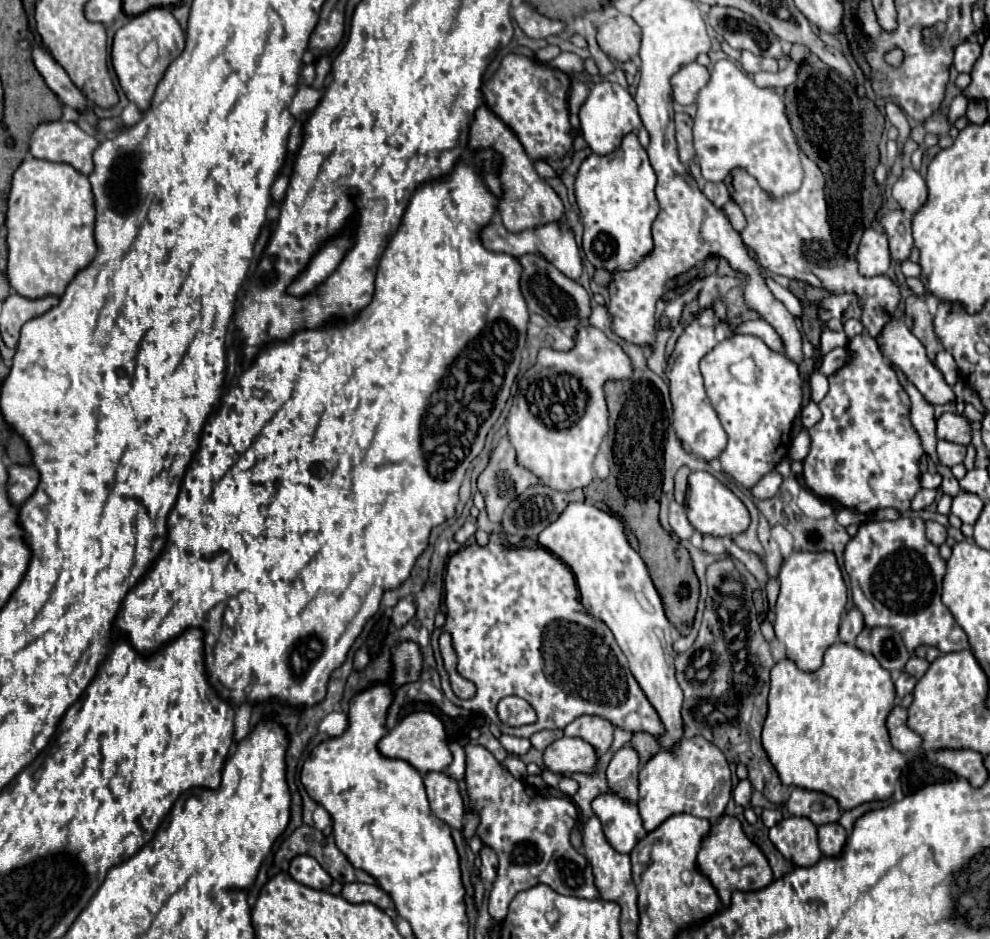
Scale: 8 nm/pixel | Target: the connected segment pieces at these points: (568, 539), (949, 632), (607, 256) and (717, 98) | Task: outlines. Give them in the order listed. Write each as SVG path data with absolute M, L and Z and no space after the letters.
M574 501L538 535L538 541L572 569L584 609L602 619L614 633L616 643L628 657L634 679L664 725L664 733L658 735L658 743L664 751L672 751L684 733L680 715L684 695L674 675L676 653L670 637L672 625L664 615L660 595L642 557L630 547L624 535L622 521L594 505Z
M898 517L896 521L866 521L858 533L848 541L844 549L844 569L852 585L854 607L864 615L866 627L890 627L900 633L906 649L914 655L918 645L932 645L942 653L970 649L968 637L962 627L954 621L948 607L942 603L942 579L946 573L946 561L940 557L938 547L932 545L924 535L924 519L920 517Z
M636 133L626 135L614 153L590 155L580 165L574 195L584 227L582 251L596 269L602 267L610 273L630 271L652 253L654 241L650 227L658 215L654 187L656 175Z
M724 59L714 65L710 73L710 81L698 93L696 105L698 105L698 113L694 117L694 149L696 149L696 161L706 181L723 182L732 169L742 167L752 177L758 179L764 191L772 193L774 197L782 197L786 193L800 189L802 185L800 153L794 141L792 127L784 113L784 101L780 95L776 95L772 89L756 87L754 81L744 71L740 71L734 61Z

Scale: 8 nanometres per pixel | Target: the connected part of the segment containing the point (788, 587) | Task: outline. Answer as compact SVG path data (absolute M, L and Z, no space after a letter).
M792 553L788 561L782 565L780 575L780 595L776 601L776 621L774 631L776 639L786 645L786 657L798 665L798 669L812 673L822 665L824 651L838 641L838 623L842 617L842 611L848 601L848 589L842 579L842 571L836 563L836 557L832 553Z

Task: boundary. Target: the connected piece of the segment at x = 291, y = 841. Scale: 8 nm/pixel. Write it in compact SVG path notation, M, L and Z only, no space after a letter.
M310 825L298 827L288 839L282 841L280 849L274 855L274 865L282 871L288 871L290 861L298 855L314 857L322 865L322 869L326 869L330 877L340 883L374 883L368 873L350 865L348 857L336 847L334 837L324 837L322 831Z

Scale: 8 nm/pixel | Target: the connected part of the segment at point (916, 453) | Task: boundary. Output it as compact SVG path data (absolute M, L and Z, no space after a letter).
M864 331L864 333L856 335L856 337L848 343L848 347L854 351L854 355L852 355L852 359L850 359L840 371L836 371L834 375L828 377L828 379L830 379L830 391L828 391L826 397L818 403L818 405L820 405L820 411L822 411L822 419L820 419L820 423L816 423L814 427L810 427L812 445L810 445L808 457L804 459L804 481L806 481L808 489L812 489L818 497L822 497L822 499L836 499L840 505L844 505L844 507L848 507L848 509L854 509L854 511L858 511L858 513L864 513L864 515L870 515L870 513L874 513L876 509L886 509L886 507L892 507L892 509L896 509L898 513L908 511L908 509L910 509L910 501L912 501L914 495L920 491L920 467L918 467L918 461L920 461L920 455L924 453L924 449L922 449L922 445L920 445L920 439L918 439L918 435L916 435L916 431L912 429L910 419L908 419L908 415L910 415L910 399L908 399L906 391L902 389L902 385L900 385L900 381L898 381L898 377L896 377L896 371L894 371L886 361L880 359L878 343L876 343L874 337L870 337L870 335Z

